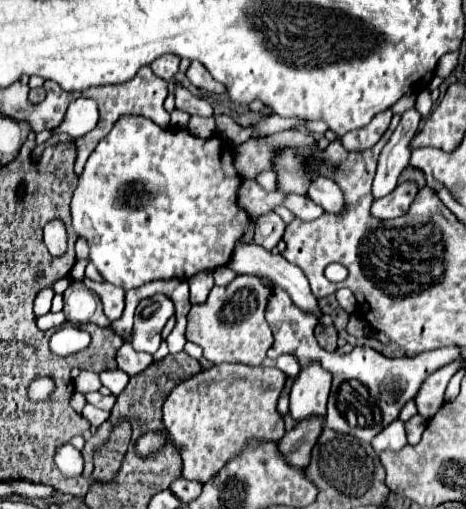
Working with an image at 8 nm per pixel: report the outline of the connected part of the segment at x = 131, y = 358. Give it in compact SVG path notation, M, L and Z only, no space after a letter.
M125 342L125 344L117 350L117 366L119 366L123 372L139 374L139 372L143 372L151 362L153 362L153 356L151 356L151 354L135 352L135 350L129 346L129 342Z

